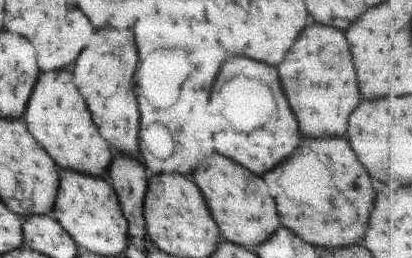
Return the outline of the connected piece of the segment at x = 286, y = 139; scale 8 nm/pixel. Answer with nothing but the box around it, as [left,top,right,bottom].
[207,56,301,174]

